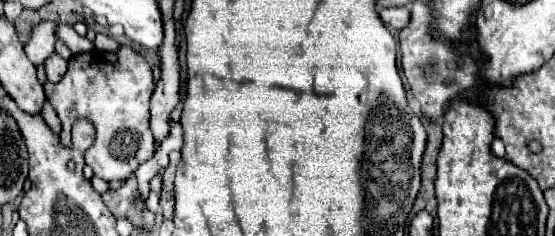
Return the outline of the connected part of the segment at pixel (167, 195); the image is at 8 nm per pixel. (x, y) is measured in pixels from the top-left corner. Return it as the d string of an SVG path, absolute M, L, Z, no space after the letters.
M171 152L171 162L167 166L167 170L163 172L163 188L161 188L161 208L163 208L163 216L167 220L173 220L173 204L175 204L175 198L173 198L173 178L175 178L175 166L181 158L179 152Z

